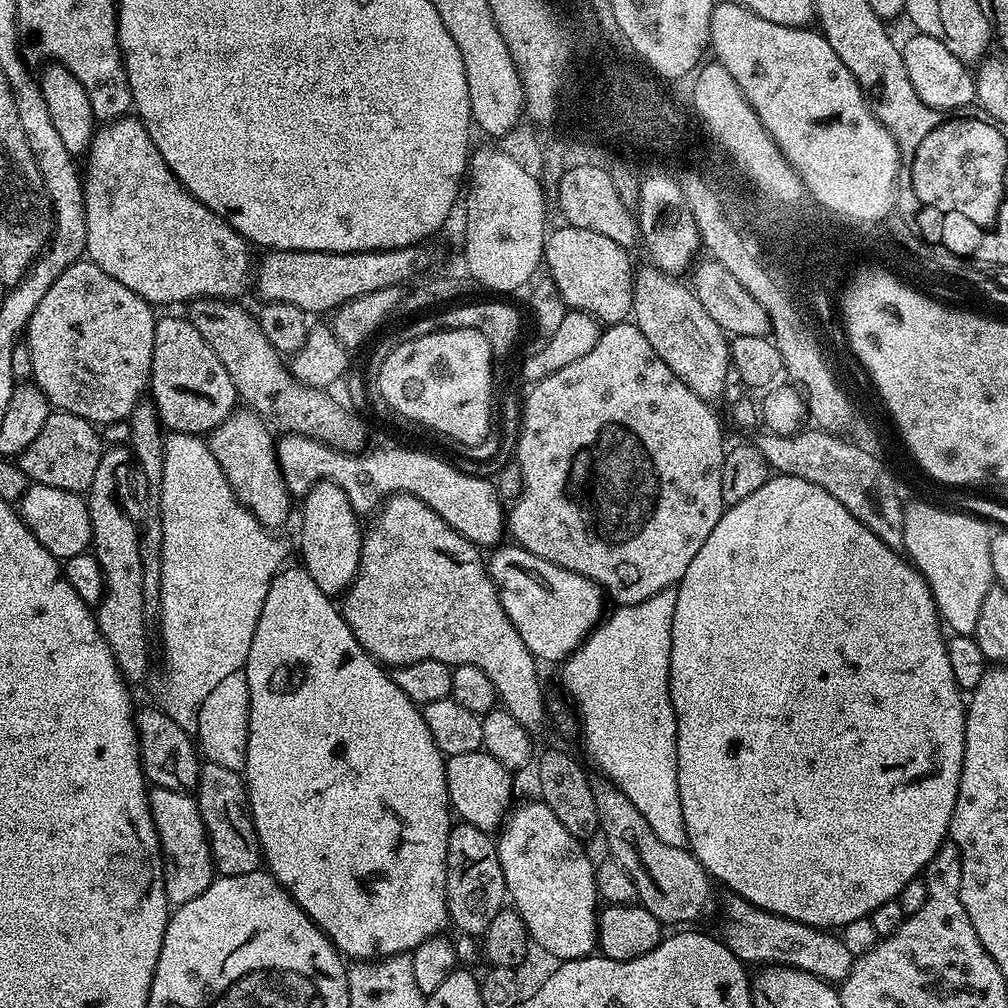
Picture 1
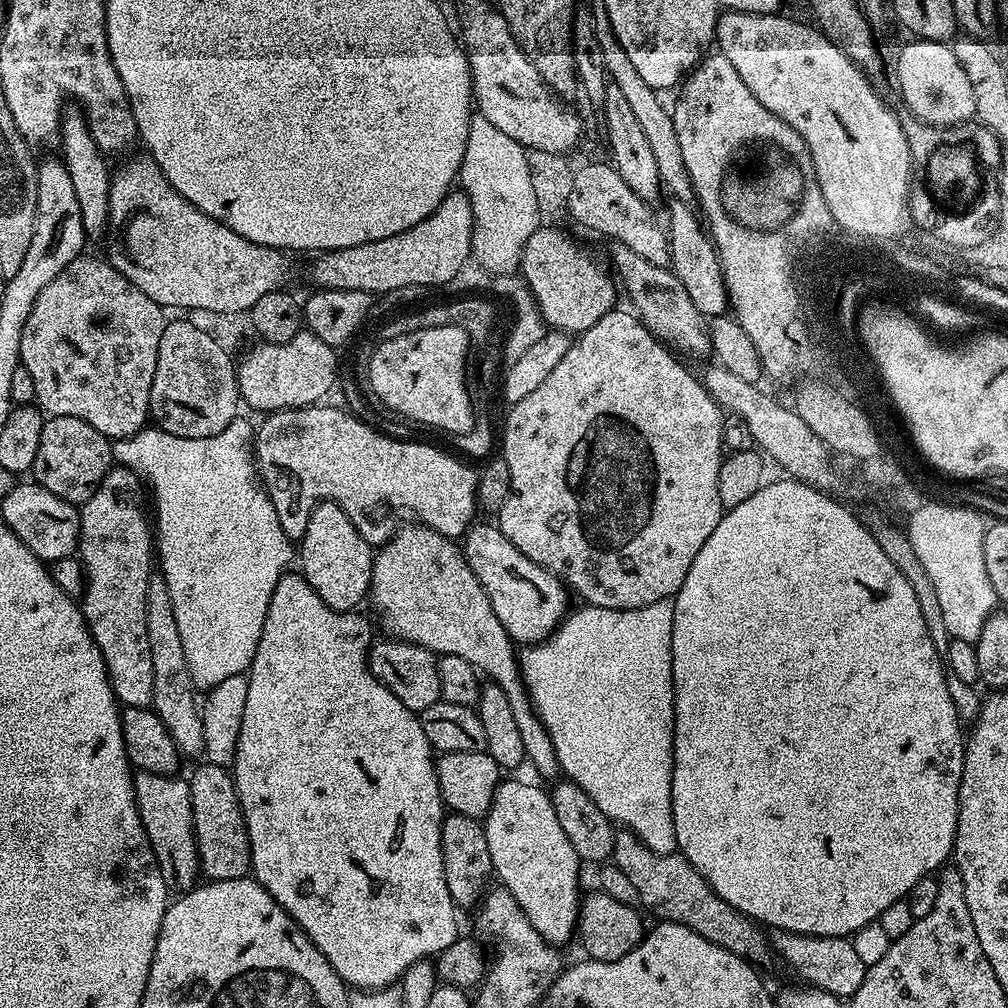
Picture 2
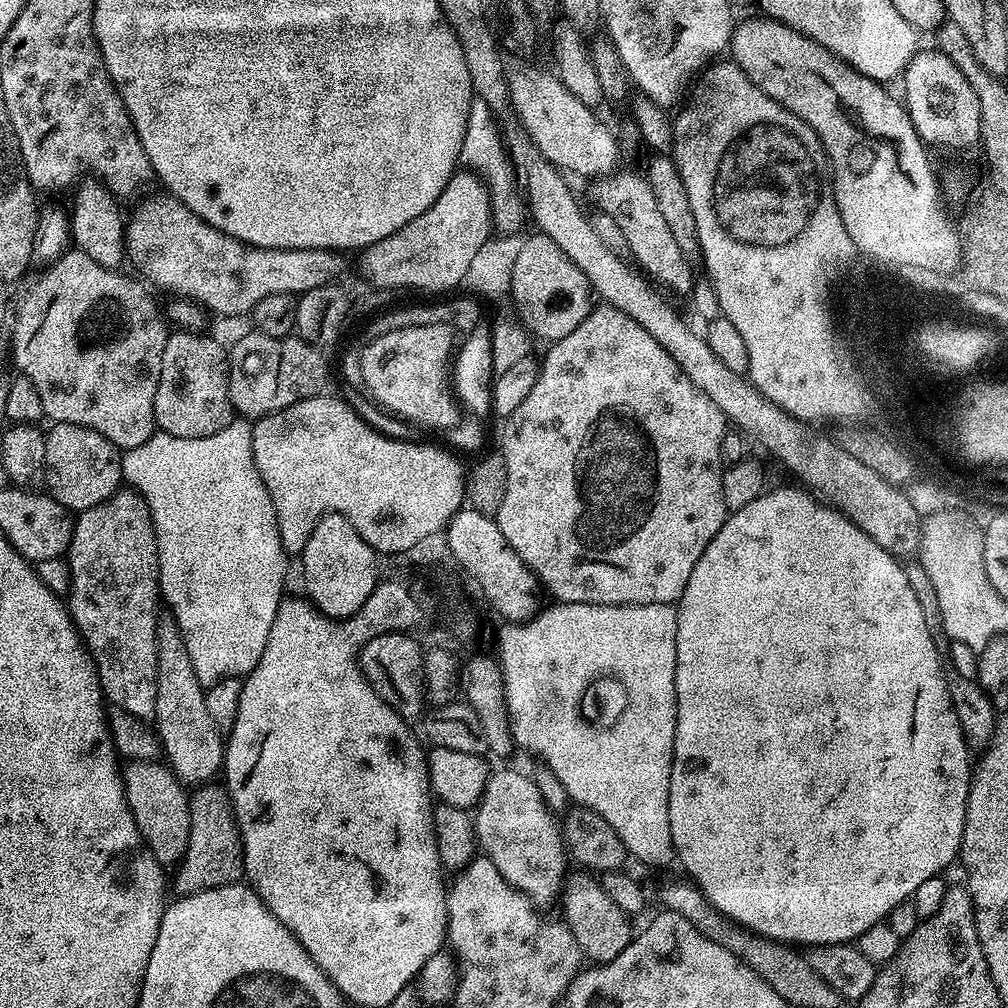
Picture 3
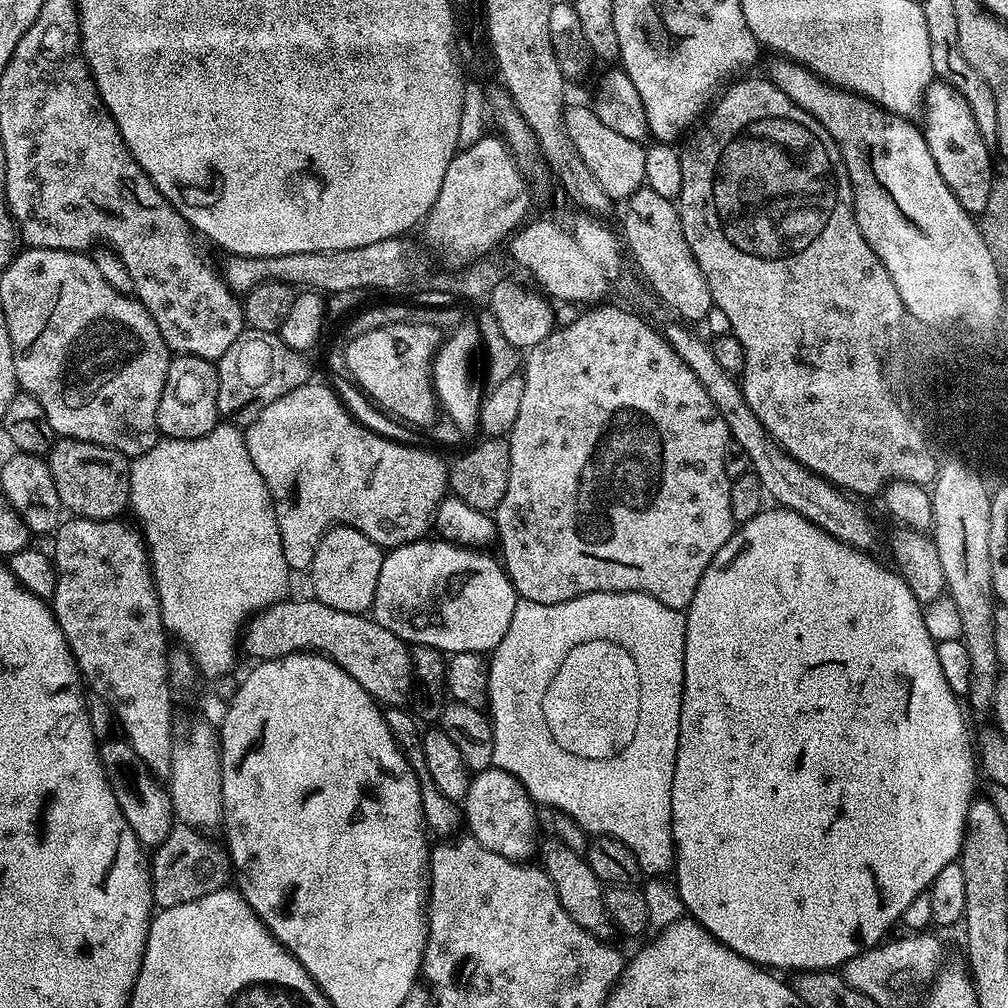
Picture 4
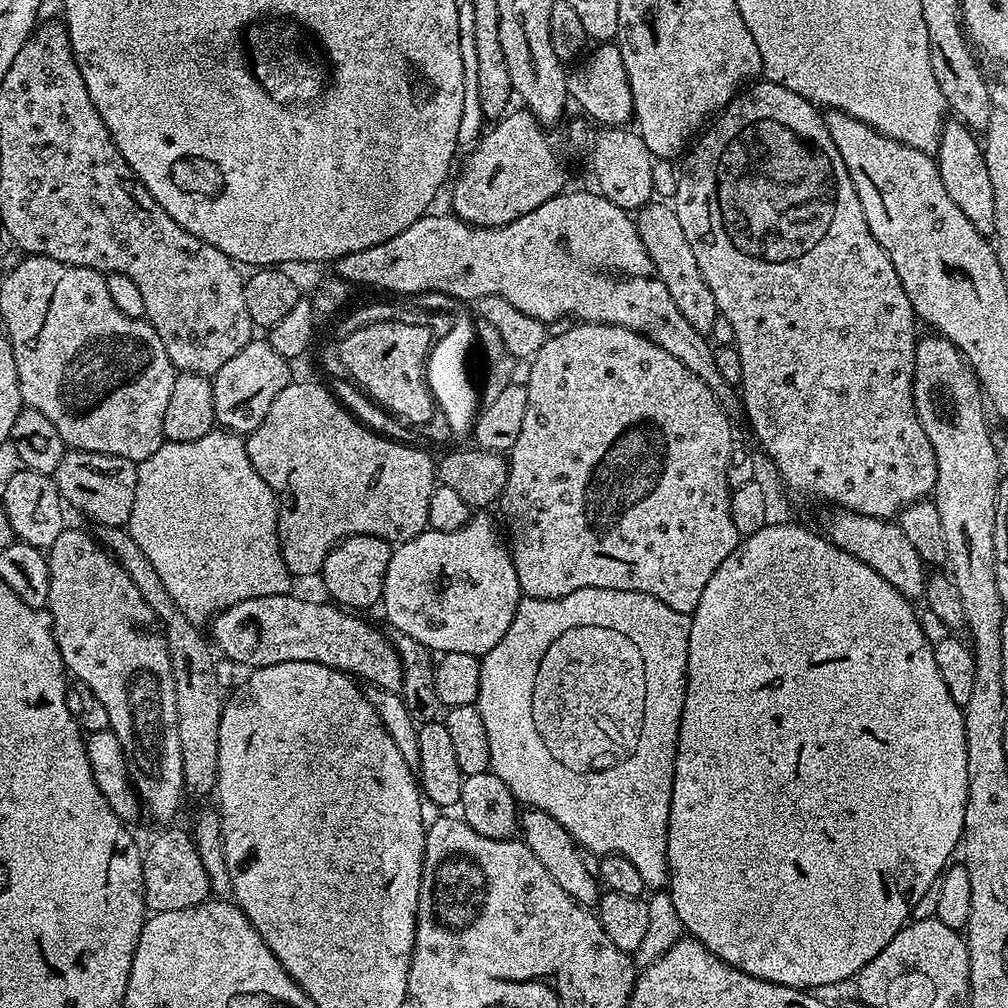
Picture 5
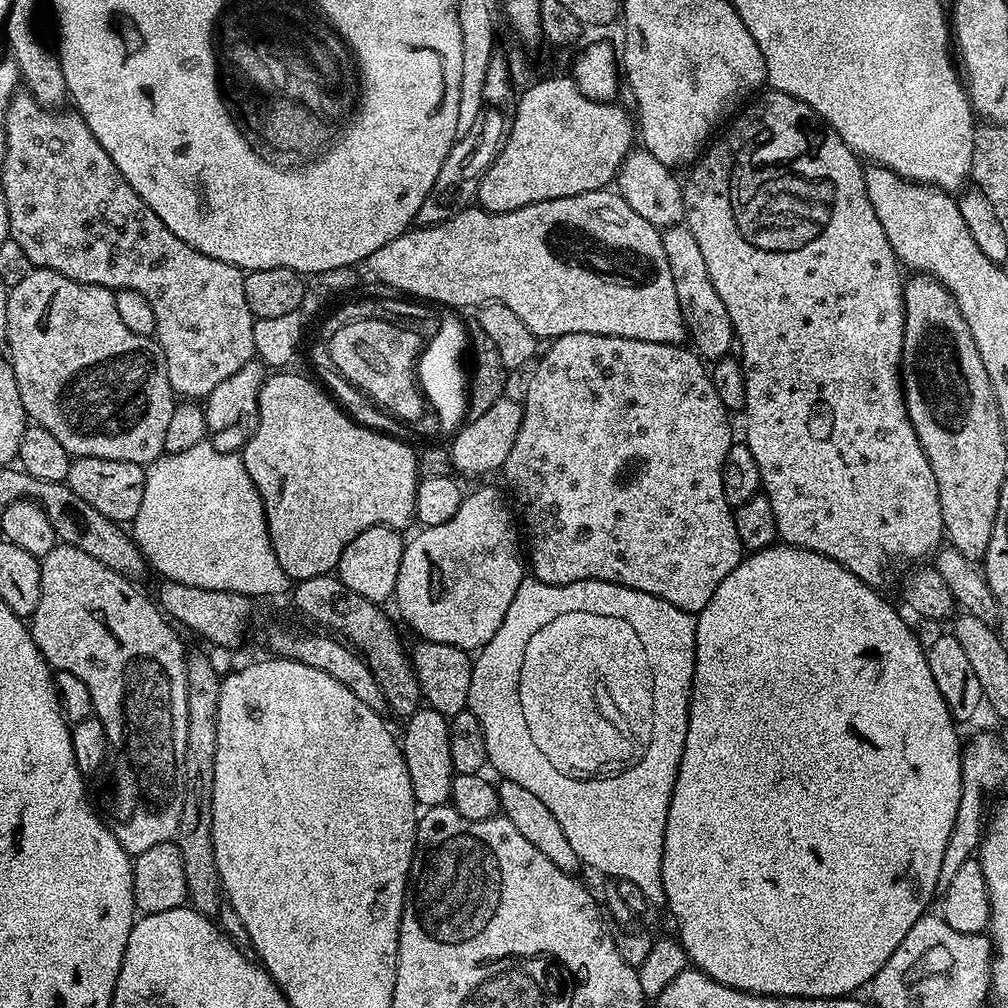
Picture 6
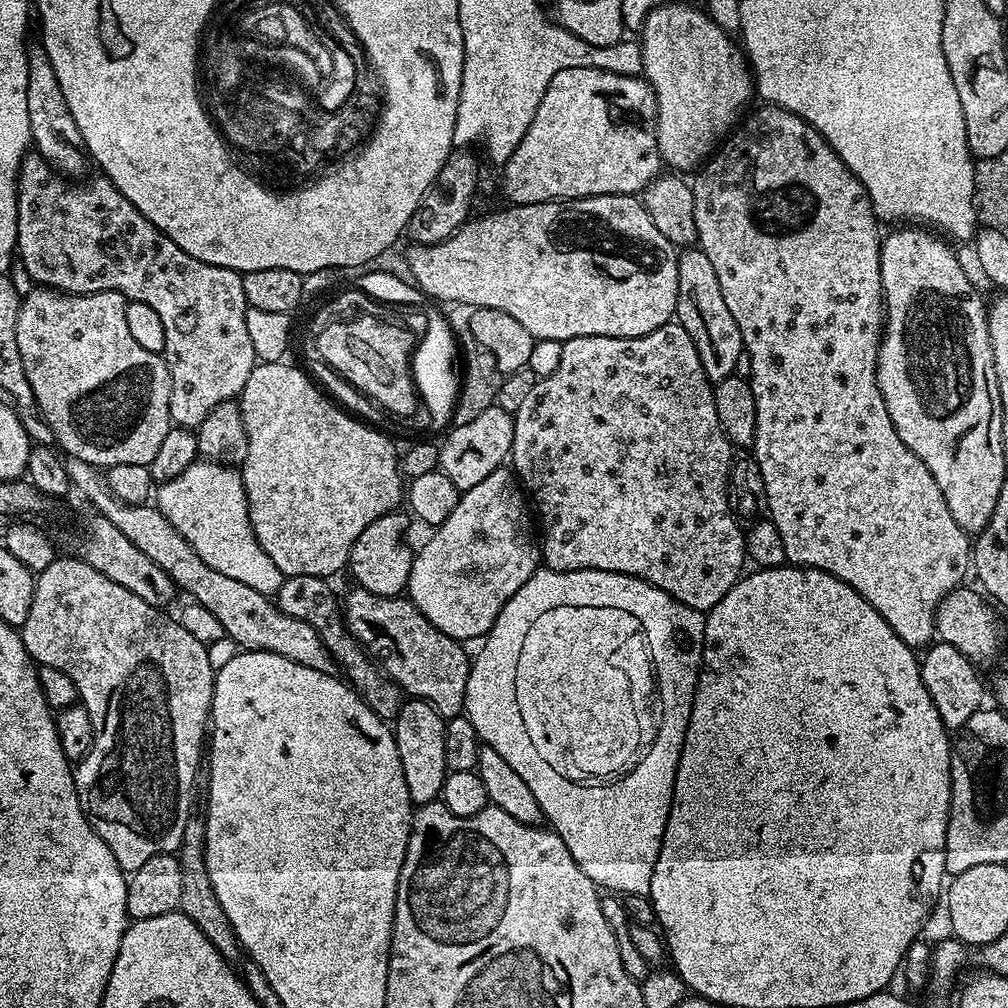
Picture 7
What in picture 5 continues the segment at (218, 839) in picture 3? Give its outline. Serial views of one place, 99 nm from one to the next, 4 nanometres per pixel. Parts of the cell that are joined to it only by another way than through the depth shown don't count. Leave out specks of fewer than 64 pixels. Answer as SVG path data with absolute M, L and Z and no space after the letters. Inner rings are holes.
M176 826L165 827L168 829L158 833L142 852L144 907L149 913L193 908L195 904L203 904L209 899L212 891L196 841L187 831L184 833L182 829L172 827Z

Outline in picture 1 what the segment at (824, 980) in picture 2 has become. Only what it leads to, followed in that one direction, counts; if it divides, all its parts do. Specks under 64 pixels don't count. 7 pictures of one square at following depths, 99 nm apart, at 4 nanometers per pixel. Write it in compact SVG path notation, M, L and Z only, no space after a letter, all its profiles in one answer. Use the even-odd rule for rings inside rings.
M735 894L727 898L728 905L725 906L724 912L732 920L725 922L722 939L724 945L741 962L757 960L757 965L760 966L797 968L800 972L809 972L820 980L829 982L842 982L850 974L854 952L836 937L839 935L812 928L802 922L787 920L778 914L762 910Z

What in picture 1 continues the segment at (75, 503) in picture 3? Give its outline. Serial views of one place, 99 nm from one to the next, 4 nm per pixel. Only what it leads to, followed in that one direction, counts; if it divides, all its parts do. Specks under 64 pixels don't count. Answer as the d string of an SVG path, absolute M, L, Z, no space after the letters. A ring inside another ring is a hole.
M59 410L49 411L46 426L42 426L38 438L34 438L34 442L30 442L30 446L26 446L26 450L18 458L20 468L32 484L87 493L88 487L94 482L94 474L102 455L100 436L96 432L99 432L97 425L86 418L78 418Z

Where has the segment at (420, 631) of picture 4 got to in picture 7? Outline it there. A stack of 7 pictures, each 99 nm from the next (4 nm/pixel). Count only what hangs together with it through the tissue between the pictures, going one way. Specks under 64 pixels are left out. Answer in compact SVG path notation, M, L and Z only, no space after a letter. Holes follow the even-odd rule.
M502 466L463 492L454 514L435 525L436 533L413 555L407 599L442 634L461 642L487 636L502 606L541 567L542 548L532 537L528 512L530 516L530 504L515 471Z

